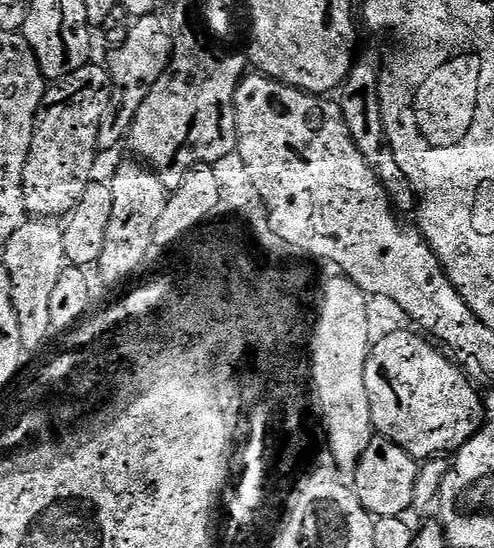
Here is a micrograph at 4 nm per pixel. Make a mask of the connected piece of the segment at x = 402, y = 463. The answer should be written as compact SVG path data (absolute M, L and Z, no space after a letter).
M383 436L373 437L368 447L363 450L360 463L356 467L356 495L360 497L360 503L368 509L373 519L407 515L407 510L413 509L415 484L419 480L420 469L417 459L410 457L397 442Z

